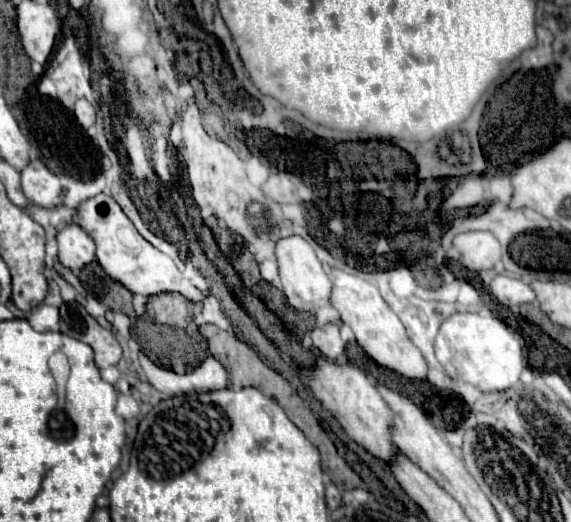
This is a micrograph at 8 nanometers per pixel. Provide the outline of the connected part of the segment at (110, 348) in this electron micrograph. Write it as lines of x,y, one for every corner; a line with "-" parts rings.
77,302
63,304
59,308
59,312
61,312
61,332
89,344
93,348
93,352
95,352
95,364
99,368
119,364
123,350
121,350
119,342
117,342
117,338
113,336
111,330
103,328

